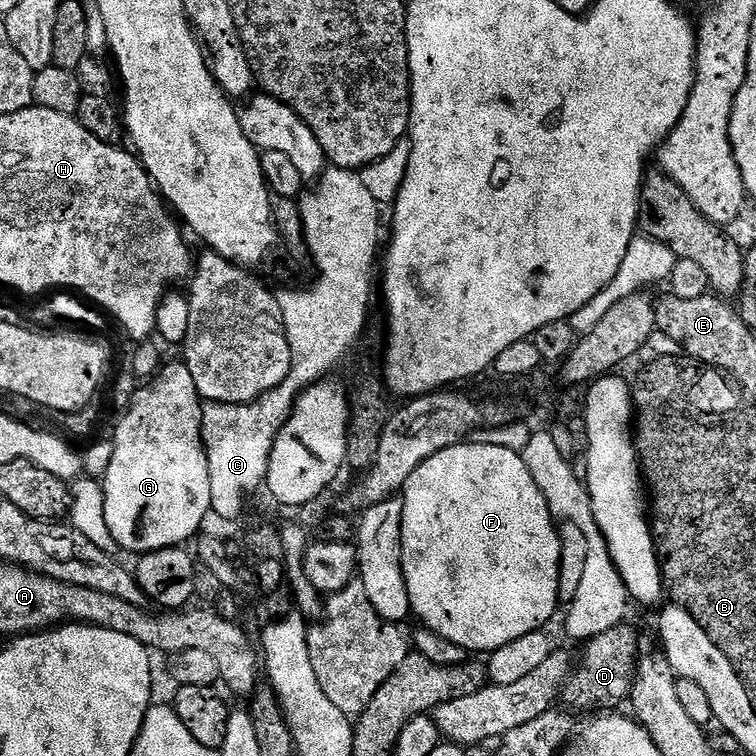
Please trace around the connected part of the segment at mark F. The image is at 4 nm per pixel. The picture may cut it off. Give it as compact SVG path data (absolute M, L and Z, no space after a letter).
M461 442L426 458L418 470L410 474L402 489L402 570L406 578L406 590L410 594L411 615L420 619L419 623L434 634L442 634L450 642L454 642L465 653L484 652L491 654L506 642L514 642L514 638L522 638L522 634L539 632L544 623L556 612L556 604L560 599L560 530L557 521L548 509L542 490L538 490L538 482L534 482L530 470L526 470L523 455L506 446L476 445Z

